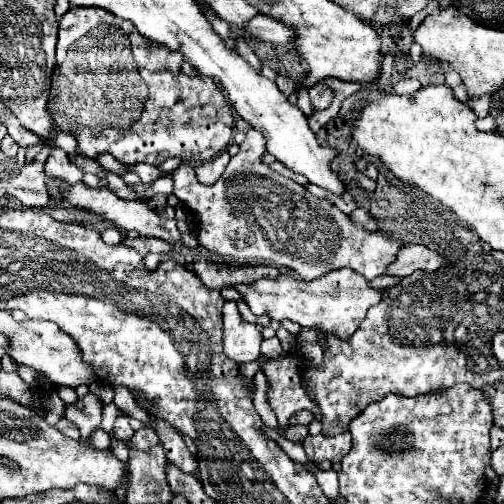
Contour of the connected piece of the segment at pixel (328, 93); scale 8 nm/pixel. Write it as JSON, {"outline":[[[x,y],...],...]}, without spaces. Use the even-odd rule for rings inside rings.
{"outline":[[[318,82],[318,84],[314,84],[314,86],[310,88],[310,100],[312,100],[312,106],[318,108],[318,110],[328,108],[330,102],[332,102],[332,98],[334,98],[332,88],[326,86],[326,84],[322,84],[322,82]]]}

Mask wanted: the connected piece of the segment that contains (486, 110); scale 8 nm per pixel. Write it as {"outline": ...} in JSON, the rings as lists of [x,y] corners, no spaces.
{"outline":[[[490,96],[482,98],[470,98],[470,108],[476,112],[478,118],[484,118],[490,114]]]}

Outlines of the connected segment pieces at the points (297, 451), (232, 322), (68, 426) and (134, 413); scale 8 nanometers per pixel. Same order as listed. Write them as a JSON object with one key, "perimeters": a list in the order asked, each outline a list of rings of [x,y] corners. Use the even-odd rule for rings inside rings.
{"perimeters":[[[[264,425],[264,431],[266,432],[267,436],[275,440],[278,445],[282,448],[282,450],[293,460],[300,462],[302,464],[311,463],[317,468],[319,464],[310,460],[304,451],[302,444],[294,443],[284,436],[280,436],[275,430],[272,430]]],[[[226,302],[222,308],[224,320],[224,354],[240,364],[252,362],[260,356],[262,334],[256,324],[244,322],[236,302]]],[[[60,418],[60,422],[56,424],[56,428],[62,432],[62,434],[66,434],[68,438],[74,438],[74,440],[78,440],[80,438],[80,432],[78,432],[78,426],[74,424],[74,422],[70,422],[70,420],[66,420],[66,418]]],[[[114,386],[114,404],[116,404],[120,410],[124,410],[126,414],[130,414],[132,418],[136,418],[136,420],[140,420],[140,422],[144,422],[144,424],[148,426],[148,422],[150,422],[148,412],[144,412],[144,410],[136,404],[136,400],[134,400],[134,396],[132,396],[132,392],[130,392],[128,388],[124,388],[124,386]]]]}

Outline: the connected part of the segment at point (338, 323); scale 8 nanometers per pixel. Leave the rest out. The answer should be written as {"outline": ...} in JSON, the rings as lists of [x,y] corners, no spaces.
{"outline":[[[352,268],[334,270],[314,282],[294,280],[292,276],[280,276],[278,280],[258,280],[252,286],[236,286],[250,310],[260,316],[268,312],[274,320],[292,320],[304,328],[318,328],[322,334],[334,334],[340,340],[348,340],[358,328],[358,320],[364,320],[366,310],[380,302],[382,290],[368,286],[368,280]]]}

